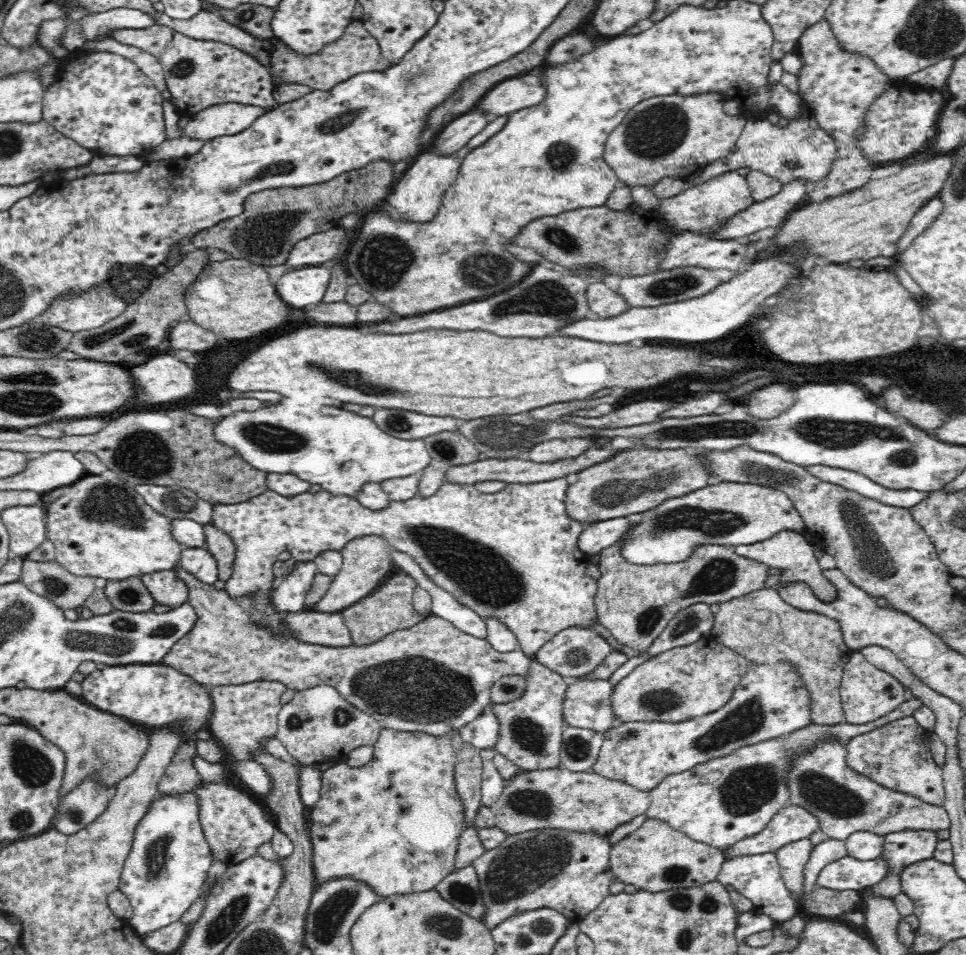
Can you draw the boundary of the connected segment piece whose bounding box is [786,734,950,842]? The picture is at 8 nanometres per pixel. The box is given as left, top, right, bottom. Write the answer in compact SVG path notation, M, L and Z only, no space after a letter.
M826 734L824 738L818 738L808 748L796 750L788 756L790 766L788 766L789 774L786 778L786 786L788 786L788 793L790 793L789 802L792 805L804 807L814 815L818 819L819 828L828 835L828 838L845 842L853 832L858 831L873 832L884 836L903 830L936 831L950 828L949 814L943 806L931 805L911 794L898 792L874 782L856 770L850 769L846 755L847 742L836 738L835 734Z

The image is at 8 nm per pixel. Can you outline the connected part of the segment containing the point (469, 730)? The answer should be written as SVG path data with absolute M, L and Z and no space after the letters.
M493 708L485 709L478 718L461 726L459 734L462 740L470 742L477 749L494 749L501 735L500 721Z

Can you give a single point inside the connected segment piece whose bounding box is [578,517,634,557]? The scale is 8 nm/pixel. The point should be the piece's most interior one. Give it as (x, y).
(596, 536)

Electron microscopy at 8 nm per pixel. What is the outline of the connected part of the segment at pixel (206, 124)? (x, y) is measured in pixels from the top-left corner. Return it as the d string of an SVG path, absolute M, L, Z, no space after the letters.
M222 103L198 111L190 117L183 133L192 139L210 141L218 136L230 136L246 130L266 110L262 107L238 103Z

